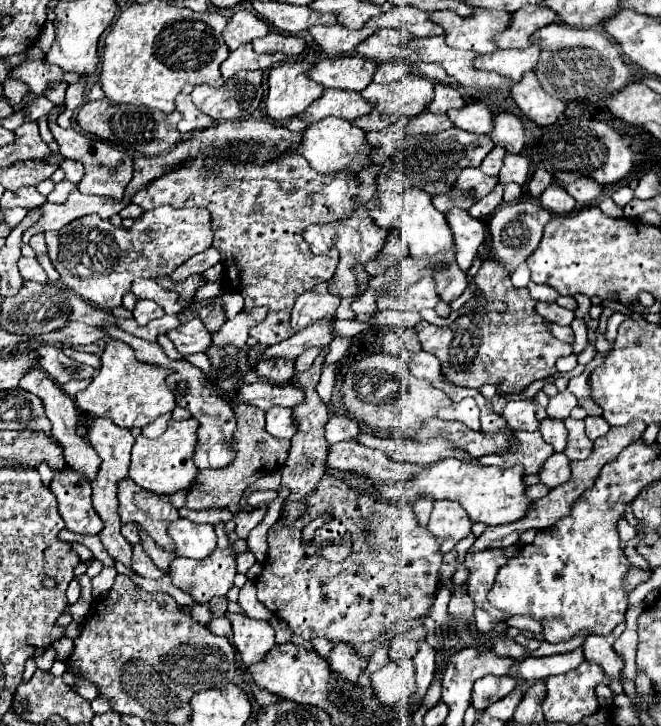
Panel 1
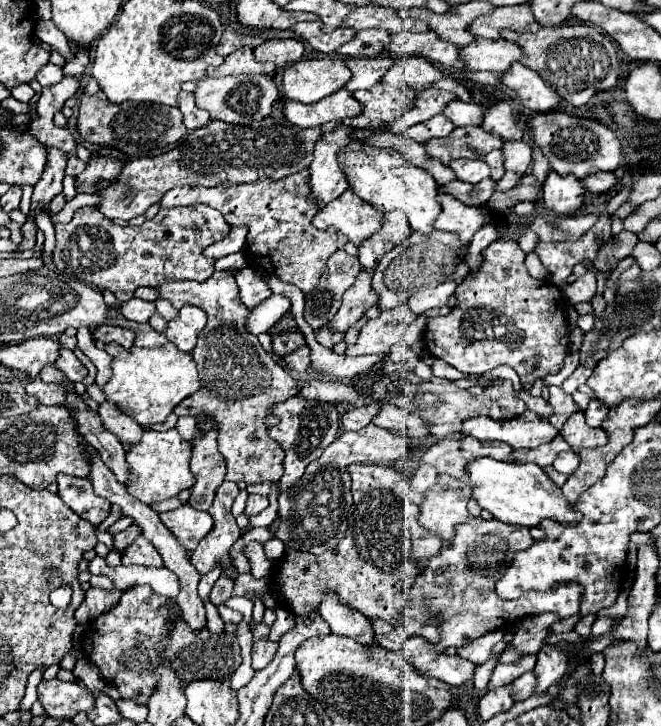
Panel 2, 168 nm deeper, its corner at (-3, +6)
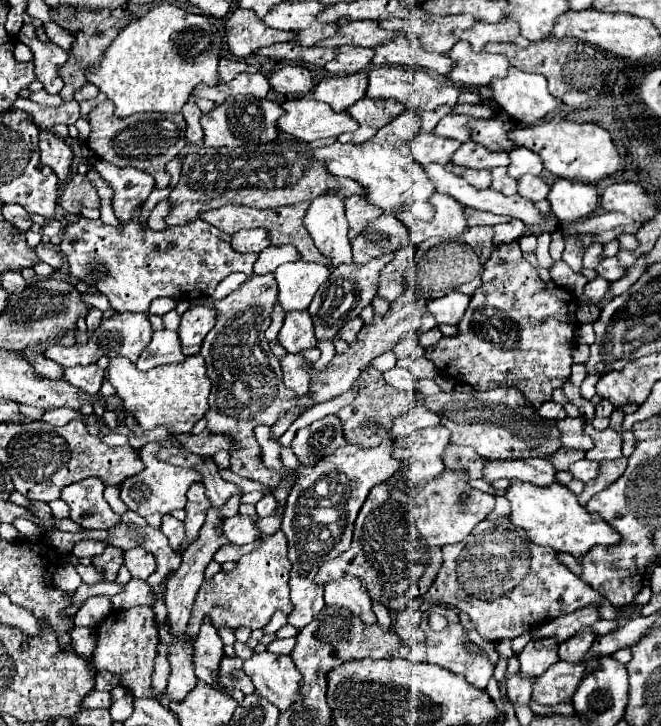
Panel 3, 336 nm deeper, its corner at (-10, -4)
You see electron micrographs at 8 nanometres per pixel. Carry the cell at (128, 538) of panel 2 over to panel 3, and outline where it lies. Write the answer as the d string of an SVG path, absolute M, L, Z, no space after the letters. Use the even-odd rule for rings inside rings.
M108 545L102 555L92 559L92 565L104 569L106 581L114 581L116 579L116 573L122 567L122 563L124 563L124 551L118 549L118 547L112 547L112 545Z

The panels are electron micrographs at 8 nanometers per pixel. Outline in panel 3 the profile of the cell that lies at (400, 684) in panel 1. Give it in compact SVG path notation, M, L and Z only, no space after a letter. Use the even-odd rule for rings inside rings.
M430 607L424 615L422 615L422 629L426 633L426 643L424 643L424 661L428 663L436 663L456 675L464 675L466 681L478 689L484 689L488 685L488 679L492 677L494 673L494 665L488 661L488 657L484 655L470 655L464 647L462 647L462 641L466 641L466 635L464 635L464 627L460 625L460 619L456 615L456 611L452 609L440 609L440 613L448 619L448 625L442 629L442 631L432 631L432 627L428 625L428 617L430 613L434 611L434 607Z

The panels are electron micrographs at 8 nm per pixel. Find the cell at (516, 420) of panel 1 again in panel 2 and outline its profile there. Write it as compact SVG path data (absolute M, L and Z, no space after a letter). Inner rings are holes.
M521 391L521 393L519 393L519 399L525 401L527 409L529 409L529 411L535 411L539 417L549 417L549 415L551 415L551 405L549 405L543 397L533 397L531 393Z

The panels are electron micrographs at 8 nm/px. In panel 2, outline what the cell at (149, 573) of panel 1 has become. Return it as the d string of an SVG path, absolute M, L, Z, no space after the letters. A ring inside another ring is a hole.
M139 535L133 541L133 545L129 545L125 549L125 553L121 555L121 563L123 565L145 565L145 567L161 567L163 565L159 551L143 535Z

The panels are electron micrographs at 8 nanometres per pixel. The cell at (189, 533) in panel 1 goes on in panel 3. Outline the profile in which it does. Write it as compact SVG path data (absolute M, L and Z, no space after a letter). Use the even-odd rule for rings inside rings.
M166 515L166 517L162 519L160 531L168 537L170 547L172 547L174 551L182 551L186 545L190 545L190 543L188 543L188 537L186 537L184 523L178 521L178 519L174 519L172 515Z

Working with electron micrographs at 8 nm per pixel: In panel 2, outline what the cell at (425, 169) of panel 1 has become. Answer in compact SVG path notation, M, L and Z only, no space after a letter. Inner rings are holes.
M457 127L451 135L441 139L431 139L425 149L431 157L449 165L455 159L481 159L491 149L501 149L503 141L481 127Z

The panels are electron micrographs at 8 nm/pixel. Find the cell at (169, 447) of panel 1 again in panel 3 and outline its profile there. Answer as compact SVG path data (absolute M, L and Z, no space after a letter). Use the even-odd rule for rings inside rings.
M146 443L140 451L140 459L144 463L144 469L132 477L128 477L122 483L122 501L132 509L138 511L140 515L148 517L152 513L172 513L174 509L184 509L186 507L186 491L192 483L202 481L202 475L196 469L182 469L182 467L174 467L170 463L160 461L156 455L160 451L160 443Z

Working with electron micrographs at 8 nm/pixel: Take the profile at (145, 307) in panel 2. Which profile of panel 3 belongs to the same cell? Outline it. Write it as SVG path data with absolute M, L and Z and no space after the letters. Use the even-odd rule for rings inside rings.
M114 313L110 319L102 321L100 327L88 337L88 345L80 347L62 347L62 345L48 345L44 351L44 357L60 363L64 369L74 365L90 365L96 363L102 355L106 357L128 357L130 361L136 361L142 353L142 349L148 345L152 337L152 327L146 317L146 313Z

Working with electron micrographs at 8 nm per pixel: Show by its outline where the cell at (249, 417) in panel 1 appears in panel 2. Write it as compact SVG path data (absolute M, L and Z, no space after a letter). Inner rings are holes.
M215 271L205 283L169 281L159 285L159 293L161 299L171 301L175 309L181 309L187 303L201 307L207 313L207 325L193 349L193 359L201 377L201 389L181 401L175 409L175 415L211 419L213 429L217 429L219 451L227 463L225 481L279 481L283 475L285 453L281 445L269 437L265 417L271 413L273 405L295 397L299 393L299 385L289 375L289 371L283 369L281 363L261 347L259 339L253 333L247 333L245 321L249 309L239 301L235 275L227 271Z

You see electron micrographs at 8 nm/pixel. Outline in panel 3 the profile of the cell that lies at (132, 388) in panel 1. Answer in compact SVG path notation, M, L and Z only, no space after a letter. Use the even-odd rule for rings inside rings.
M190 355L182 363L168 363L150 371L138 371L132 361L114 357L110 359L108 375L110 383L116 387L116 395L124 403L124 409L144 431L162 425L174 435L188 433L192 425L206 413L210 379L206 377L206 365L200 355Z

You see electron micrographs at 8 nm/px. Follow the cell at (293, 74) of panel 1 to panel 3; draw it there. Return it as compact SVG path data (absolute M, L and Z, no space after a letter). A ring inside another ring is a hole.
M352 73L352 75L330 75L324 77L314 89L312 97L316 101L328 103L336 113L346 111L354 101L362 99L368 87L368 75Z

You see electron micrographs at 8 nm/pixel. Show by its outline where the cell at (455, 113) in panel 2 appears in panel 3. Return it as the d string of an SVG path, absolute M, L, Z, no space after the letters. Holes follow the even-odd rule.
M446 115L444 119L440 119L434 133L466 143L472 137L472 131L470 131L468 123L470 123L470 117L466 117L466 115Z

